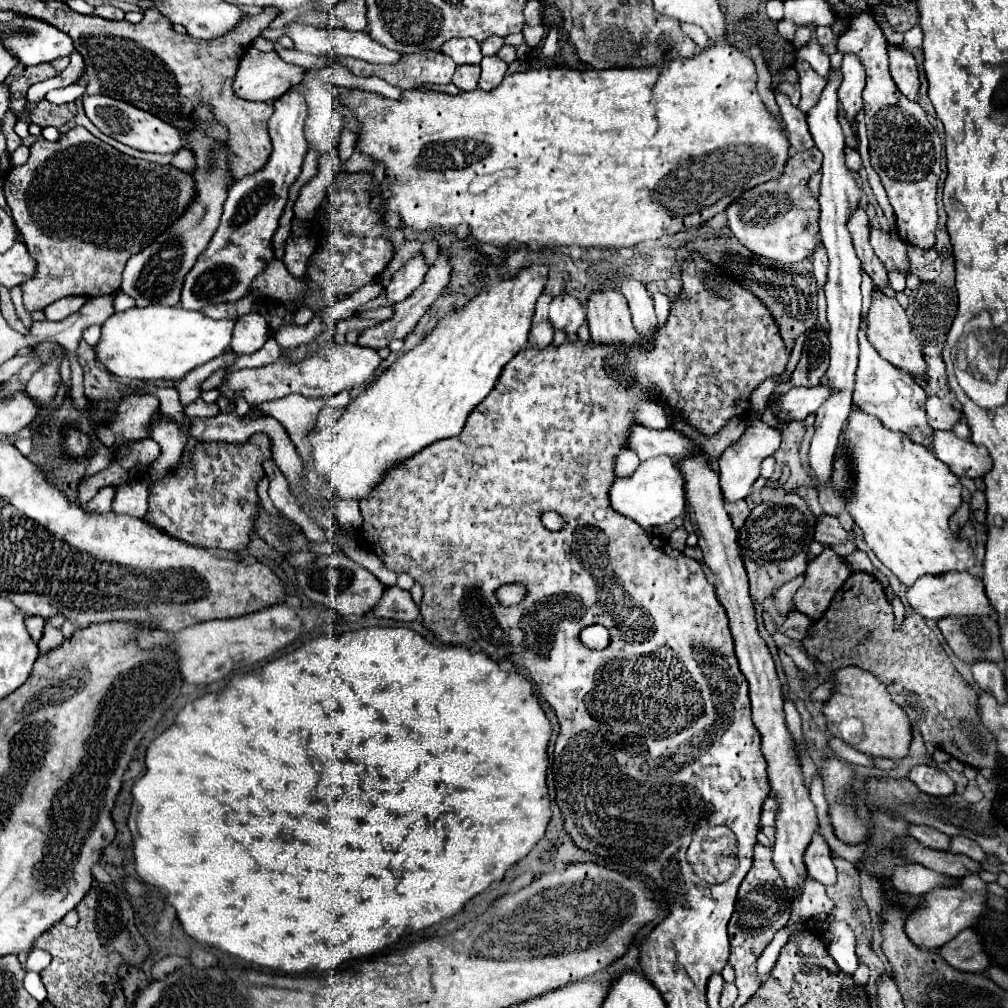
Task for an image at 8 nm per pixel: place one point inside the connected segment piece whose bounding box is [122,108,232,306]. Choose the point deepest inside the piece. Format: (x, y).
(155, 276)

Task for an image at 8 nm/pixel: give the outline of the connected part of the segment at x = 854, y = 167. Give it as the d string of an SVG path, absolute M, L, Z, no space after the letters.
M846 146L846 164L848 164L848 168L850 168L852 172L858 172L858 170L860 170L860 166L862 166L862 160L860 160L860 154L858 154L858 150L854 150L854 148Z

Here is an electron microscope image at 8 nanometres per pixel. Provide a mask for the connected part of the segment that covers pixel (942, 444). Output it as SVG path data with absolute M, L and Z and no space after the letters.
M934 432L936 440L936 456L950 468L952 474L968 476L968 478L984 478L990 468L992 460L988 450L982 446L972 444L970 440L958 438L954 432Z

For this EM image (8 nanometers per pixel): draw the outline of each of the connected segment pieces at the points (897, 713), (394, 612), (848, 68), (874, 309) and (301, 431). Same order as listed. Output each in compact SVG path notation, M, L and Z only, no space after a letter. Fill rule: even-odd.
M846 666L846 668L836 670L834 682L838 682L838 686L822 708L828 720L828 730L836 738L844 740L846 744L854 746L858 752L864 752L868 756L892 758L892 760L906 758L910 742L912 742L912 728L908 722L908 716L892 700L886 686L876 676L856 666ZM852 720L856 720L856 730L852 732L854 736L846 736L848 732L844 730L844 726L850 724Z
M398 586L386 588L380 602L370 612L376 618L390 618L398 622L414 622L420 614L418 606L414 604L410 592L400 590Z
M846 54L844 62L842 62L842 84L838 90L838 98L842 102L842 108L846 110L848 118L854 124L854 116L856 112L862 108L862 90L866 86L866 76L864 76L864 66L860 62L860 58L856 54Z
M872 292L872 306L870 306L870 314L868 314L868 330L866 330L866 334L868 334L870 344L876 348L876 352L884 360L888 360L892 366L904 370L906 374L928 382L922 344L914 336L912 326L908 322L908 316L906 316L904 308L898 304L896 298L890 298L890 296L882 294L882 292Z
M290 394L286 398L264 402L260 406L254 406L260 414L276 418L292 438L298 454L302 456L302 462L308 464L312 454L312 444L308 442L308 432L316 426L316 418L320 408L324 406L324 400L312 400L304 398L300 394Z

